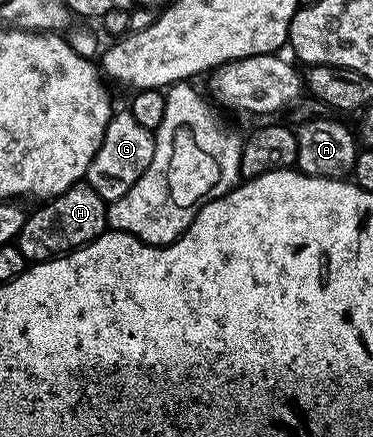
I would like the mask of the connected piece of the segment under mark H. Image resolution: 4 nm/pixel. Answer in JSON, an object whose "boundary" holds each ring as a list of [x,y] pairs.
{"boundary":[[[78,185],[67,189],[61,195],[42,202],[38,211],[30,210],[25,216],[25,224],[17,234],[16,244],[23,257],[30,263],[45,263],[58,255],[68,255],[70,251],[84,247],[92,239],[106,230],[105,213],[107,200],[99,197],[95,189],[88,185]]]}

